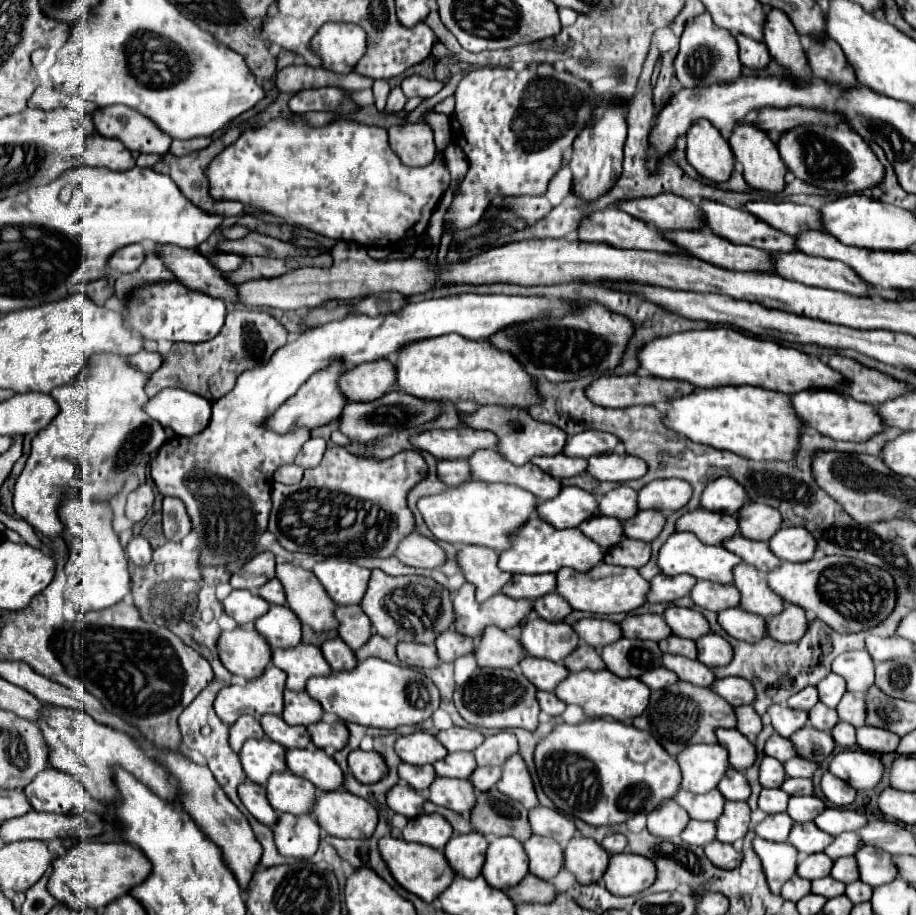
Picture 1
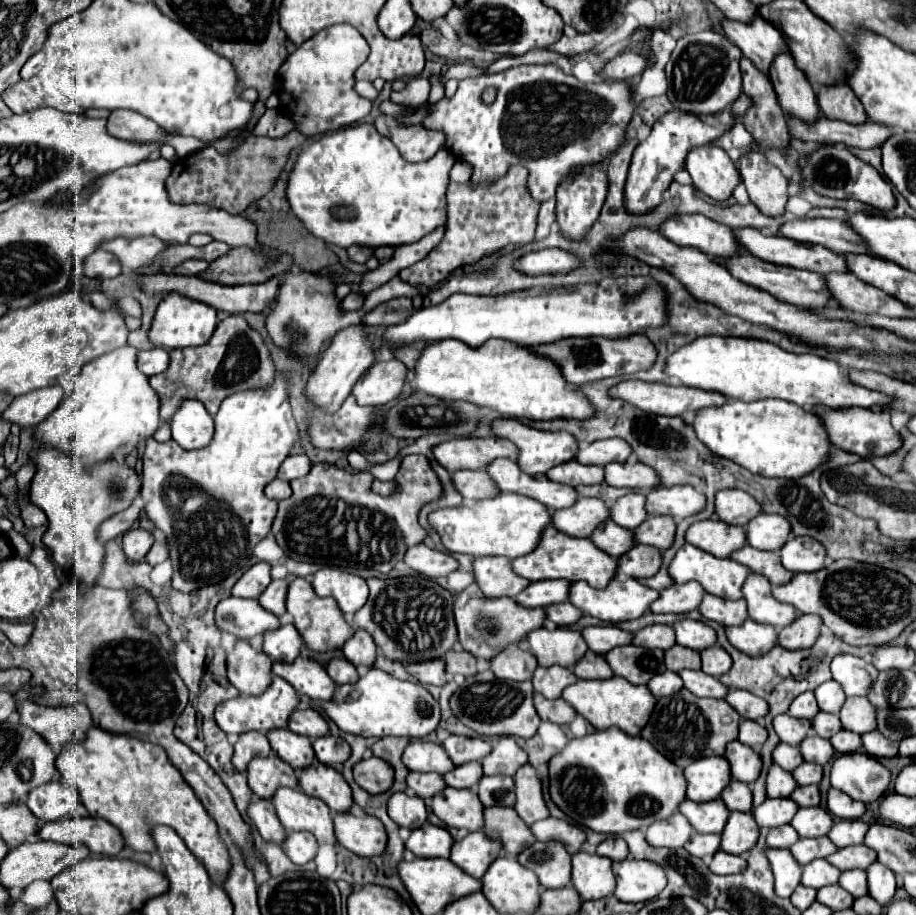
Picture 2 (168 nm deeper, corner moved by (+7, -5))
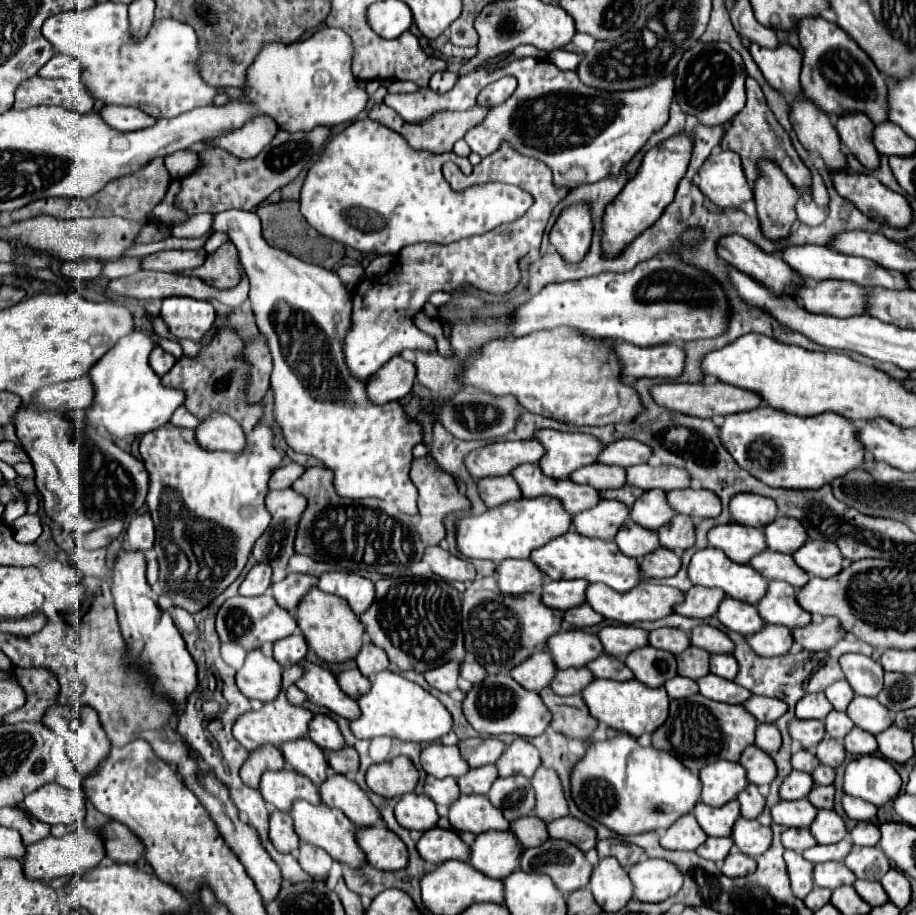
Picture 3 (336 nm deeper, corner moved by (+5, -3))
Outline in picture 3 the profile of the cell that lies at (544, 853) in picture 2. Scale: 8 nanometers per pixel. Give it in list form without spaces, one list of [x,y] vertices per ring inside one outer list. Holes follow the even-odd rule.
[[[547,839],[543,845],[523,851],[521,869],[549,875],[555,887],[563,895],[569,895],[589,883],[593,865],[585,859],[585,853],[571,843]]]

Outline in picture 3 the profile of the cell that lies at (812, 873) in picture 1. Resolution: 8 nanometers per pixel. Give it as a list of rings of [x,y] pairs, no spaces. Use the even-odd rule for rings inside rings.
[[[835,861],[819,863],[813,869],[813,881],[817,887],[833,889],[839,885],[853,885],[853,879],[855,875],[843,863],[835,863]]]

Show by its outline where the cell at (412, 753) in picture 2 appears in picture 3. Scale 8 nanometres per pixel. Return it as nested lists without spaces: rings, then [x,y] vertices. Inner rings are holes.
[[[429,743],[421,751],[421,767],[433,775],[433,777],[461,777],[469,771],[469,765],[459,755],[459,749],[441,745],[441,743]]]

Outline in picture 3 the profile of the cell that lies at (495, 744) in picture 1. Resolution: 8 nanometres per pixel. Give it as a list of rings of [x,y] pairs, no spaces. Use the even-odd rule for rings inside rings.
[[[517,737],[511,745],[507,745],[505,753],[495,763],[499,777],[509,777],[517,773],[523,777],[531,777],[539,765],[541,759],[537,755],[537,749],[523,737]]]

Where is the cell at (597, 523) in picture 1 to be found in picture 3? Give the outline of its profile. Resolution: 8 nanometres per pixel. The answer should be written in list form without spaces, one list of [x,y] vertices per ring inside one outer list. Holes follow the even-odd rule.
[[[627,519],[621,529],[617,531],[613,543],[619,547],[619,551],[627,557],[639,559],[643,555],[647,555],[649,551],[659,547],[659,539],[655,531],[649,531],[645,527],[637,527],[637,523],[633,523],[631,519]]]

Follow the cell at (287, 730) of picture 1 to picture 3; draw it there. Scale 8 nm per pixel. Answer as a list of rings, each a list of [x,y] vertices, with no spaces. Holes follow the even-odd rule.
[[[309,737],[289,741],[279,749],[285,757],[285,763],[291,765],[297,773],[309,777],[315,785],[321,785],[321,779],[329,775],[329,765],[323,751]]]

